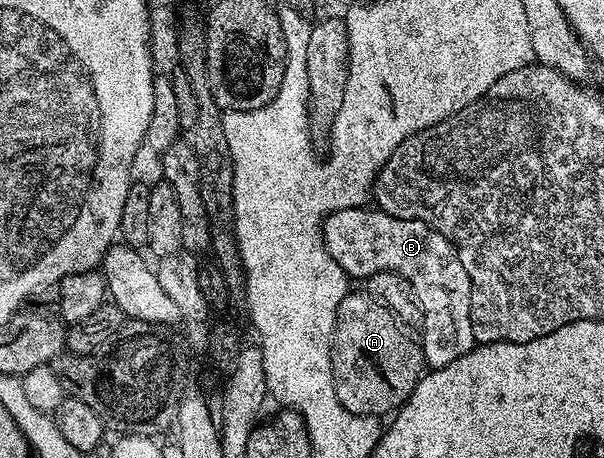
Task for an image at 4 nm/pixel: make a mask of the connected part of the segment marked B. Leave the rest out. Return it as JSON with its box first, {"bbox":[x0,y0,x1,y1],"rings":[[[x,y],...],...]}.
{"bbox":[322,207,476,369],"rings":[[[369,207],[345,208],[336,210],[331,216],[327,216],[322,224],[322,237],[326,243],[328,254],[336,258],[336,262],[347,277],[365,278],[377,272],[395,272],[404,278],[416,290],[416,298],[420,298],[420,306],[424,310],[424,318],[420,325],[420,343],[422,345],[422,357],[426,359],[431,369],[448,366],[448,362],[456,362],[464,354],[468,354],[476,347],[476,341],[472,334],[472,286],[468,278],[468,270],[458,257],[458,249],[450,243],[444,234],[440,234],[432,226],[428,226],[422,220],[405,220],[396,218],[392,214],[381,210],[369,212]]]}

